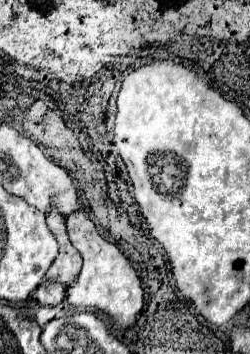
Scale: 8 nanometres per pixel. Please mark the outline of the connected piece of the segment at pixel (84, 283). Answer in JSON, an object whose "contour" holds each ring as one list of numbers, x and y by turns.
{"contour":[[84,209,76,211,74,215,68,217,66,221,68,227,68,237,74,245,74,249,80,253,82,257,82,271,78,281,68,289,68,301,78,307,78,309,98,309,102,313,106,313,116,329,126,331,130,327,136,325,136,317,142,311,142,285,138,279,136,269,132,267,132,263,120,253,120,249,112,243,108,243,106,239,102,239,96,231,96,225,92,223,92,219,88,217,88,213]]}

